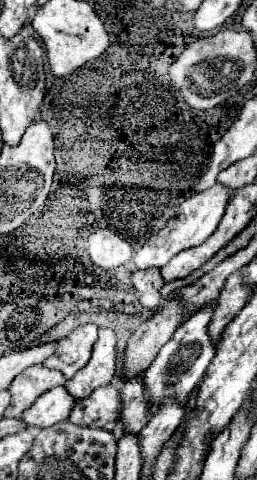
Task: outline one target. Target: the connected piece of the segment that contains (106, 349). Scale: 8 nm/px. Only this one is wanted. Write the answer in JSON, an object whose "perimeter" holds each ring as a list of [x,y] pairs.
{"perimeter":[[[100,329],[92,357],[82,371],[66,381],[66,389],[72,397],[84,399],[94,389],[108,385],[116,373],[116,333],[112,329]]]}

